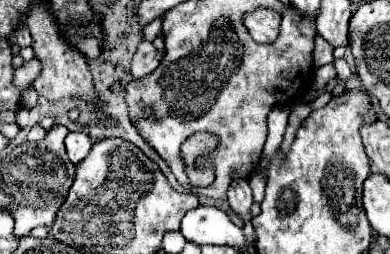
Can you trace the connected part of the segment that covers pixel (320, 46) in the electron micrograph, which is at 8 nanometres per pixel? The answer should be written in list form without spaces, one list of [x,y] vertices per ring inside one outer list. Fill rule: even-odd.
[[[317,34],[315,36],[315,50],[313,50],[313,66],[319,68],[329,62],[333,62],[333,46]]]

